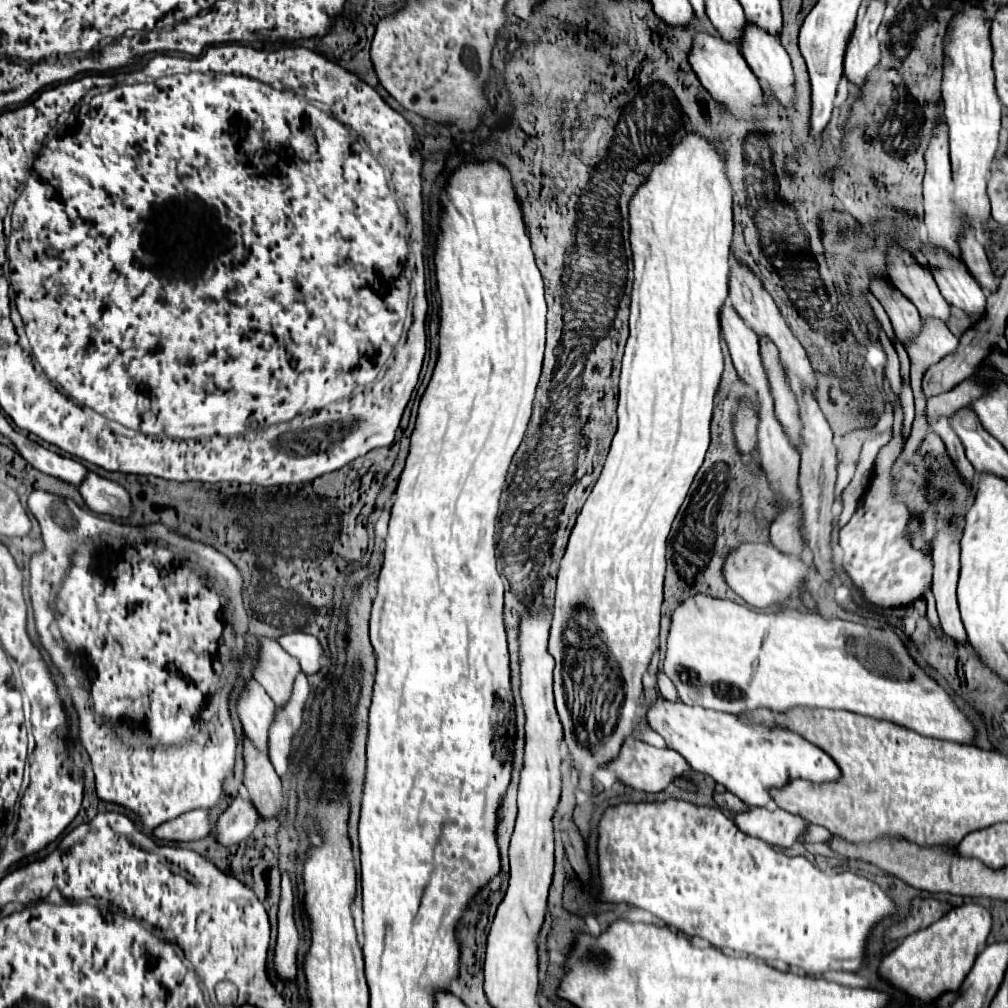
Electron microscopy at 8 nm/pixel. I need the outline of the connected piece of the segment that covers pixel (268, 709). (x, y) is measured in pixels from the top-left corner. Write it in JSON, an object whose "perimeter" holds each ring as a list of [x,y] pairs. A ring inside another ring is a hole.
{"perimeter":[[[249,678],[245,680],[235,704],[245,734],[257,748],[261,748],[261,752],[267,752],[267,732],[277,712],[275,702],[253,678]]]}

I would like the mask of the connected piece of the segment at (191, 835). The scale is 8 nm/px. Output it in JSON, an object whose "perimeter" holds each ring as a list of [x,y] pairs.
{"perimeter":[[[191,810],[173,818],[153,830],[155,838],[169,840],[169,842],[191,842],[211,834],[211,822],[207,810]]]}

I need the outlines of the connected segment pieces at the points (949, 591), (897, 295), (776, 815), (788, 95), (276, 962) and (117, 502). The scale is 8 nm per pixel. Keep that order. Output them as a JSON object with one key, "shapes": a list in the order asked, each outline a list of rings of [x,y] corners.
{"shapes":[[[[945,524],[939,532],[937,532],[937,542],[933,548],[933,562],[935,562],[935,572],[933,572],[933,596],[937,602],[937,612],[939,612],[939,620],[941,620],[941,628],[945,630],[945,634],[949,638],[953,638],[959,644],[967,642],[967,634],[959,616],[959,606],[957,606],[957,580],[959,580],[959,540],[961,536],[957,536],[959,530],[953,524]]],[[[875,276],[875,278],[871,278],[869,290],[883,304],[887,316],[891,318],[891,324],[893,324],[897,336],[901,338],[901,342],[907,336],[919,332],[919,328],[921,328],[921,316],[919,316],[917,308],[895,286],[891,286],[889,282],[885,282],[885,280],[881,280],[881,278]]],[[[751,808],[747,812],[731,814],[737,828],[741,828],[745,834],[763,838],[765,842],[787,848],[797,842],[797,838],[805,832],[807,822],[799,816],[787,814],[785,810],[777,808],[769,812],[767,808]]],[[[747,22],[741,36],[741,52],[753,74],[769,84],[769,90],[777,100],[783,106],[791,106],[795,100],[793,68],[779,38],[769,34],[765,28]]],[[[289,876],[281,880],[281,902],[277,910],[277,940],[273,954],[273,968],[277,978],[289,982],[297,972],[297,948],[299,948],[299,932],[293,920],[293,884]]],[[[89,472],[89,478],[79,486],[79,492],[87,508],[95,514],[107,514],[113,518],[129,518],[133,514],[129,492],[117,482],[101,478],[95,472]]]]}

